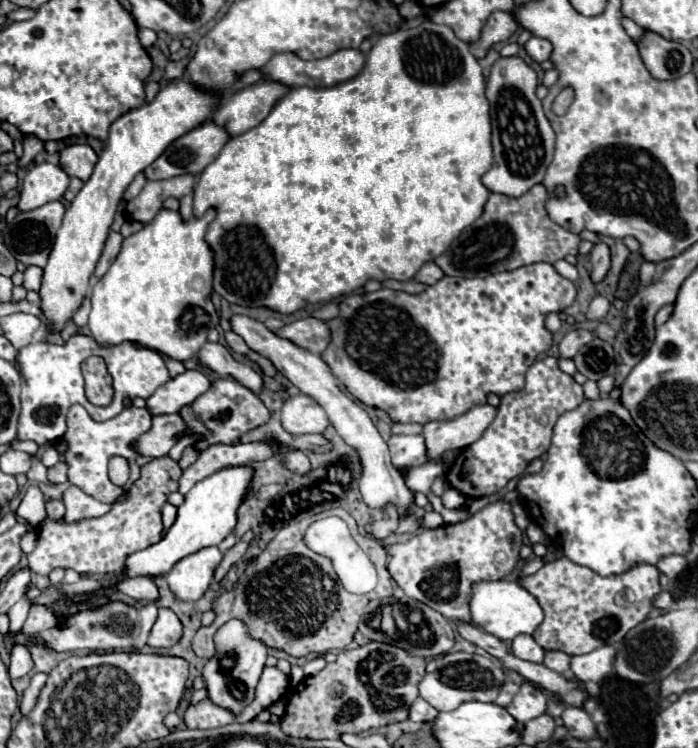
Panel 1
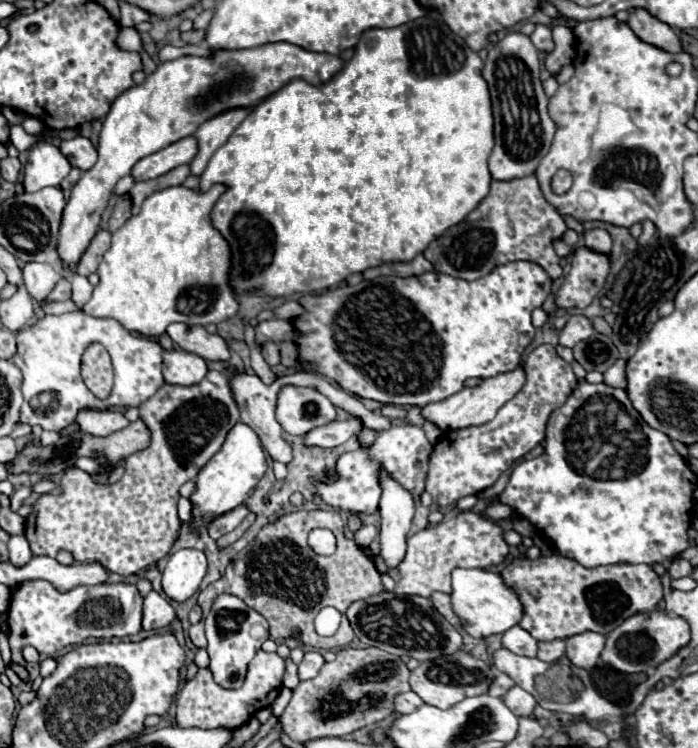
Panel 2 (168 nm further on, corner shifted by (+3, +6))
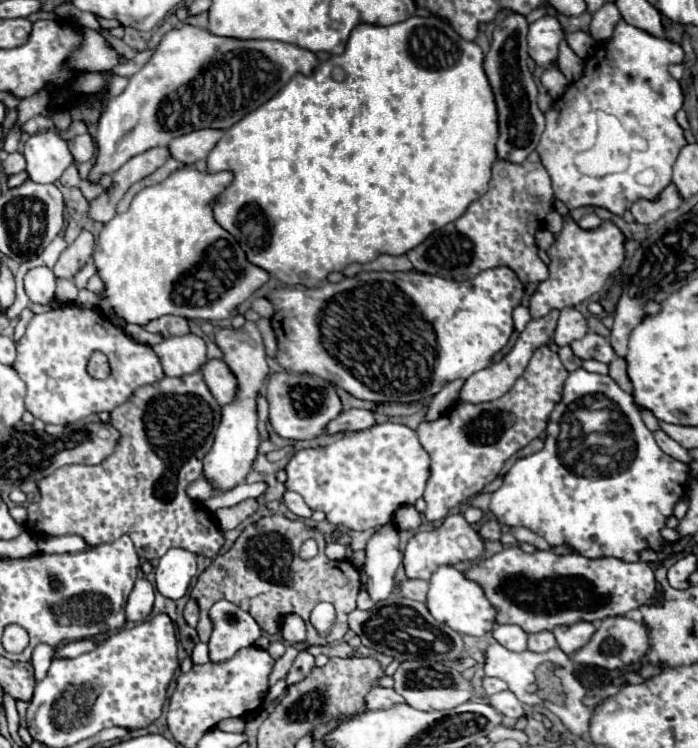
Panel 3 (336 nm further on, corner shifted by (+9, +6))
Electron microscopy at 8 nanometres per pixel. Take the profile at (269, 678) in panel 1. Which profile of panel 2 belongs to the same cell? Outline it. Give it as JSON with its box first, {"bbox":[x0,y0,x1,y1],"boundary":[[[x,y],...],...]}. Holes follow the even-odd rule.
{"bbox":[175,649,285,729],"boundary":[[[261,649],[251,659],[245,681],[239,689],[223,689],[221,685],[215,683],[213,673],[209,669],[199,669],[197,675],[183,685],[177,697],[177,713],[175,713],[177,727],[237,729],[245,725],[259,709],[271,707],[271,703],[275,701],[275,697],[283,687],[283,673],[285,673],[285,661],[277,653],[265,653]]]}

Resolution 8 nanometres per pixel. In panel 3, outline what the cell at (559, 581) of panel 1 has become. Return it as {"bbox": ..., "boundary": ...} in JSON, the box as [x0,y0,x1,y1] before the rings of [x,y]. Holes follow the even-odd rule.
{"bbox":[465,547,655,633],"boundary":[[[519,547],[503,549],[501,553],[475,563],[465,575],[483,585],[487,599],[497,607],[497,623],[513,623],[519,625],[525,633],[553,631],[559,625],[573,625],[579,621],[601,621],[605,617],[619,617],[633,609],[643,607],[655,593],[655,577],[653,569],[643,563],[625,563],[615,557],[603,559],[587,559],[577,553],[555,555],[551,551],[535,551],[523,553]]]}

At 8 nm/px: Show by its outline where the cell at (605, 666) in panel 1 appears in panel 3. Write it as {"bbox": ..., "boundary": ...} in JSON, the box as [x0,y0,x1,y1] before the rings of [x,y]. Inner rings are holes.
{"bbox":[553,623,595,655],"boundary":[[[575,623],[575,625],[569,625],[569,627],[555,627],[553,629],[553,635],[557,639],[557,645],[563,649],[563,653],[571,655],[575,651],[579,651],[583,645],[587,645],[587,641],[591,641],[595,633],[595,627],[593,623]]]}

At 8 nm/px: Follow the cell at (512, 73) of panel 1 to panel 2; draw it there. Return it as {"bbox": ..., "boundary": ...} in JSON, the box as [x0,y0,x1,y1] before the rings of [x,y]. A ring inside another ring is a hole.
{"bbox":[483,33,555,181],"boundary":[[[507,33],[485,59],[483,77],[489,83],[493,117],[495,117],[495,147],[489,157],[489,171],[493,179],[511,181],[535,173],[541,157],[547,155],[555,123],[547,113],[547,95],[539,79],[539,53],[531,39],[521,33]]]}

